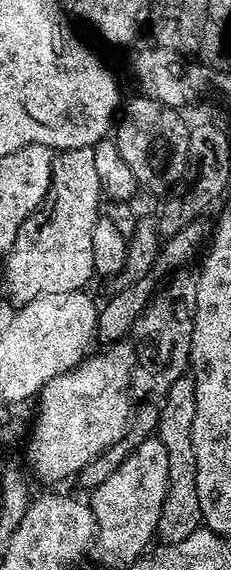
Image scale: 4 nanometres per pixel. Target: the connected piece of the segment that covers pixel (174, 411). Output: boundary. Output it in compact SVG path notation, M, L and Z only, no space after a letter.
M180 380L171 385L165 395L167 411L160 416L157 437L163 441L167 453L167 491L161 504L161 514L157 520L157 528L171 528L173 534L163 532L165 540L185 540L185 536L196 533L200 529L201 519L199 505L195 500L195 457L191 443L191 417L195 411L195 392L192 383Z

